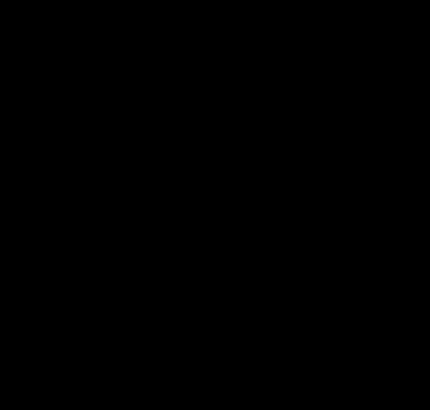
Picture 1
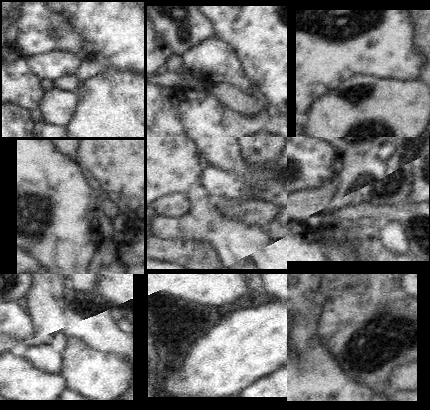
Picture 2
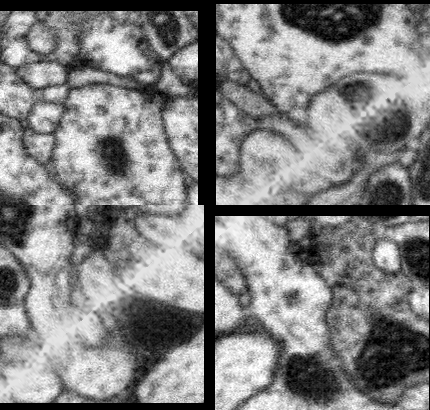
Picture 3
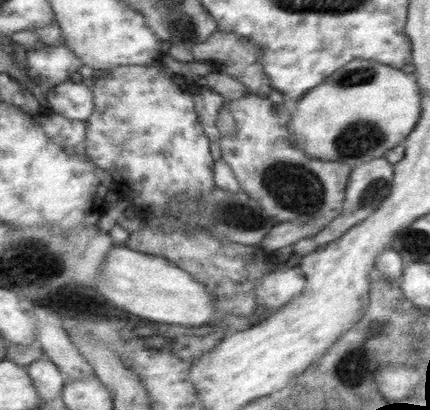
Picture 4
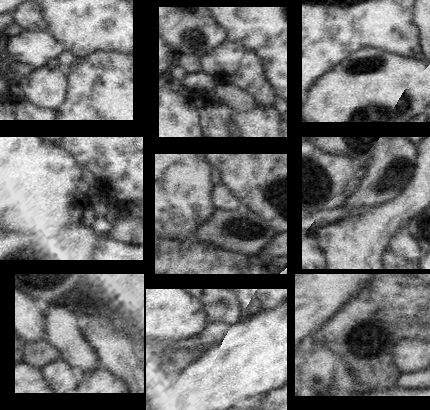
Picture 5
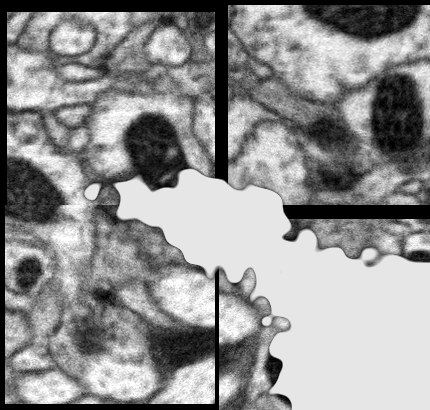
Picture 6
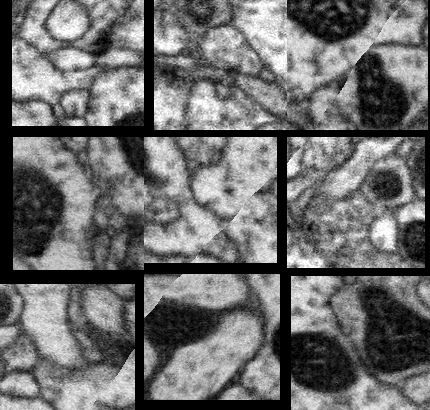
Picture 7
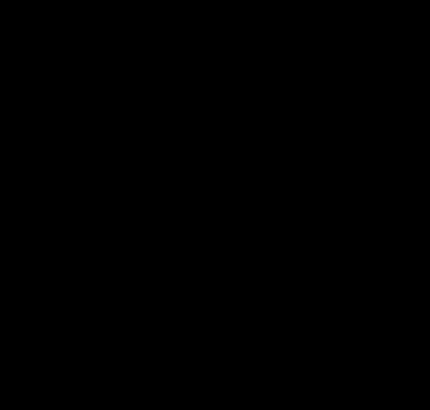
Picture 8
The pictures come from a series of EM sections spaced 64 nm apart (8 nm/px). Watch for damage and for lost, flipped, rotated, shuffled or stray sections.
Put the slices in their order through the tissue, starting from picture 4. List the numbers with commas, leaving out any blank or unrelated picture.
4, 5, 2, 3, 7, 6

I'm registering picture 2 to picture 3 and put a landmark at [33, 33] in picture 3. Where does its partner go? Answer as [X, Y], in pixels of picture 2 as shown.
[47, 23]

